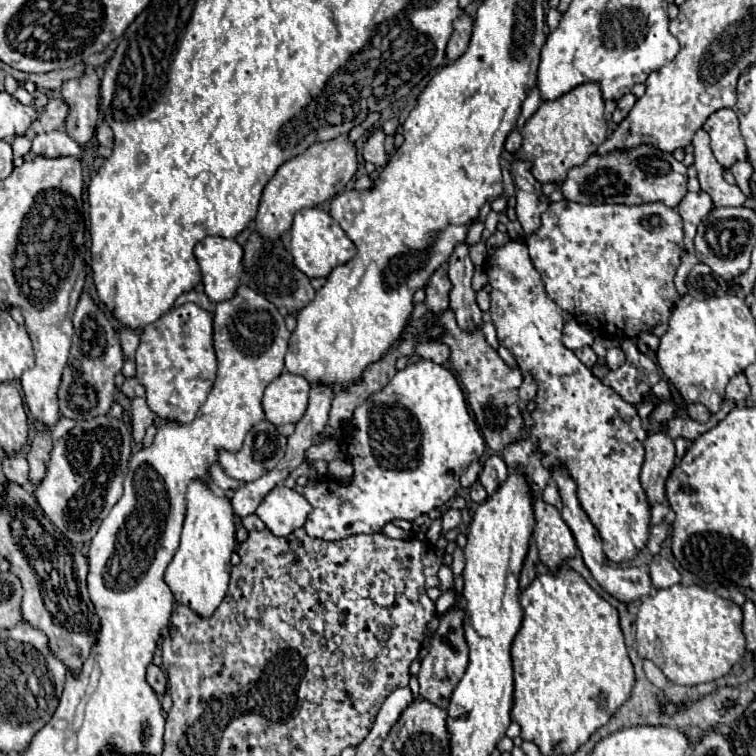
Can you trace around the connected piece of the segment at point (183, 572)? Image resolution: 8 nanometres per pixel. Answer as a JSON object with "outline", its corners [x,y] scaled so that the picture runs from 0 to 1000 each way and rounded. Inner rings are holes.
{"outline":[[[255,638],[247,646],[247,683],[239,704],[239,722],[218,754],[218,770],[231,796],[253,804],[261,815],[276,817],[300,786],[306,733],[313,722],[308,675],[303,661],[284,643]]]}

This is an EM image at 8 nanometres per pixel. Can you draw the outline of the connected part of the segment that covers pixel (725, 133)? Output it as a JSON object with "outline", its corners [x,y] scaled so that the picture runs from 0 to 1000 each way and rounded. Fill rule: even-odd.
{"outline":[[[967,143],[943,148],[930,169],[938,175],[940,198],[956,222],[964,222],[970,214],[988,212],[988,196],[978,175],[978,159]]]}

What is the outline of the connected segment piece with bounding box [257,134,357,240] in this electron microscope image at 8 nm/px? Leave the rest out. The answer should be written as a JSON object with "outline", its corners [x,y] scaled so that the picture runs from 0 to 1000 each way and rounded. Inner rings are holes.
{"outline":[[[451,177],[433,188],[419,188],[409,193],[401,204],[380,212],[369,220],[364,233],[348,251],[348,262],[340,280],[340,304],[348,315],[369,315],[374,307],[385,302],[390,280],[401,275],[414,275],[419,270],[433,267],[443,257],[454,254],[454,249],[464,241],[472,228],[472,201],[470,190],[459,177]]]}

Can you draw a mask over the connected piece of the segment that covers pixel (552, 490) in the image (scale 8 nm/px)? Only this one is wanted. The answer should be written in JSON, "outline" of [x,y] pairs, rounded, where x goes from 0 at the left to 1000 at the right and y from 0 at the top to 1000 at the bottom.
{"outline":[[[726,635],[726,638],[724,638],[724,643],[721,643],[721,648],[718,648],[716,659],[718,659],[718,661],[721,661],[724,667],[734,669],[737,675],[742,675],[742,656],[739,656],[739,648],[737,648],[737,640],[734,640],[731,635]]]}

